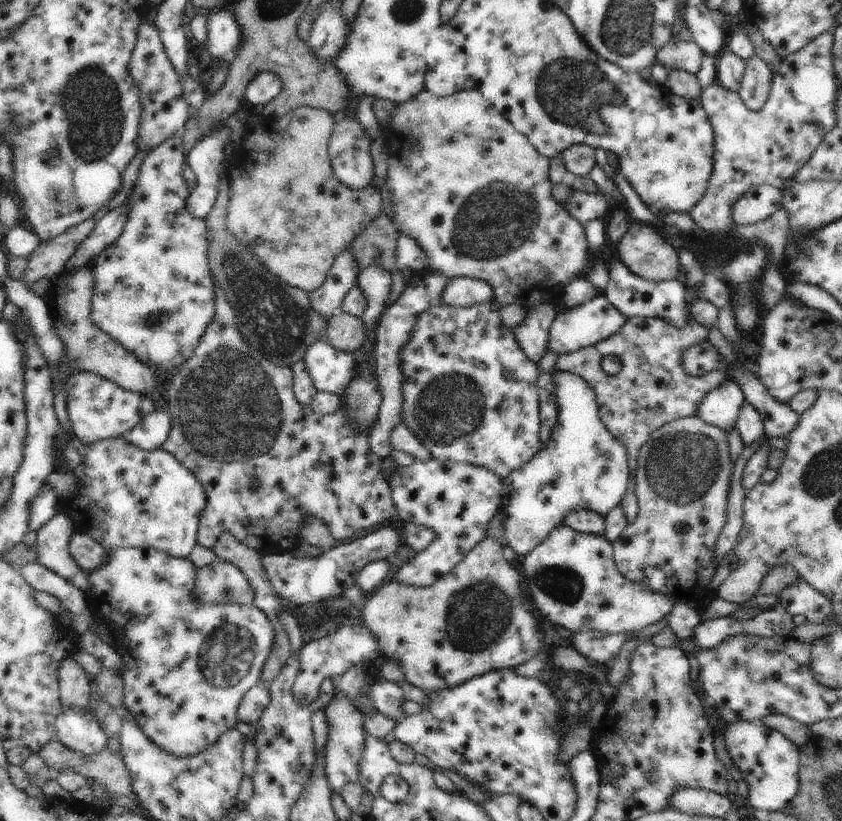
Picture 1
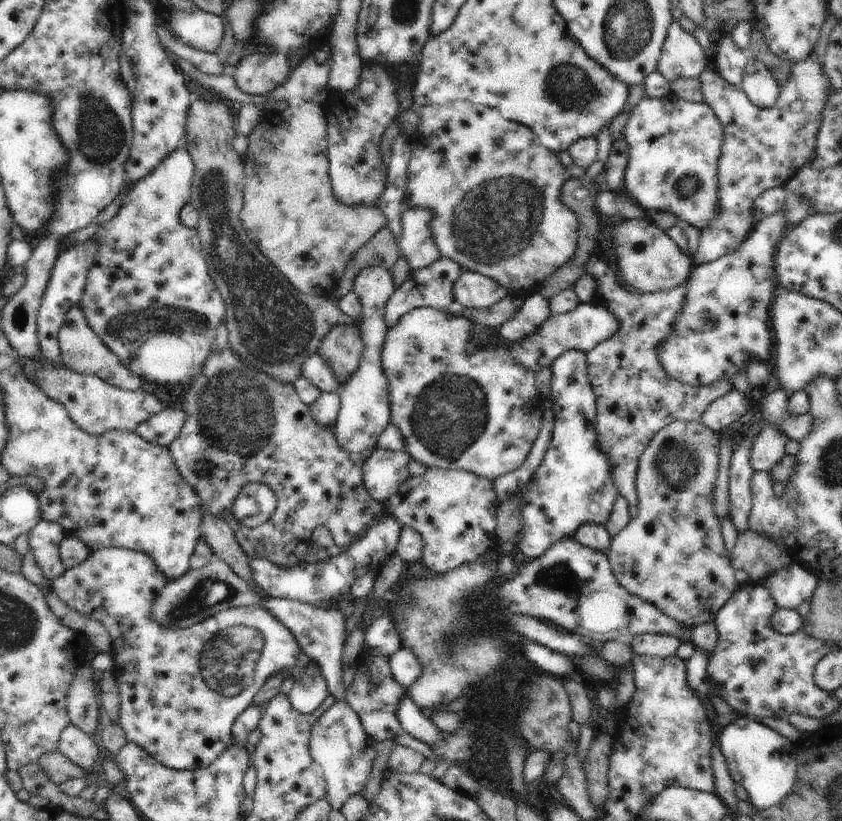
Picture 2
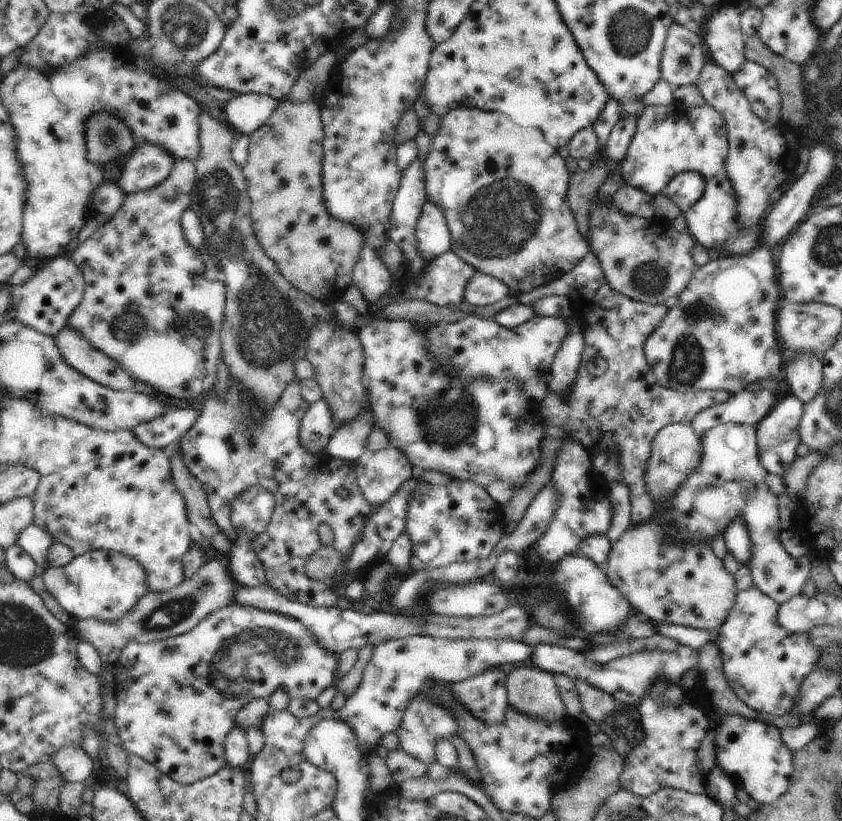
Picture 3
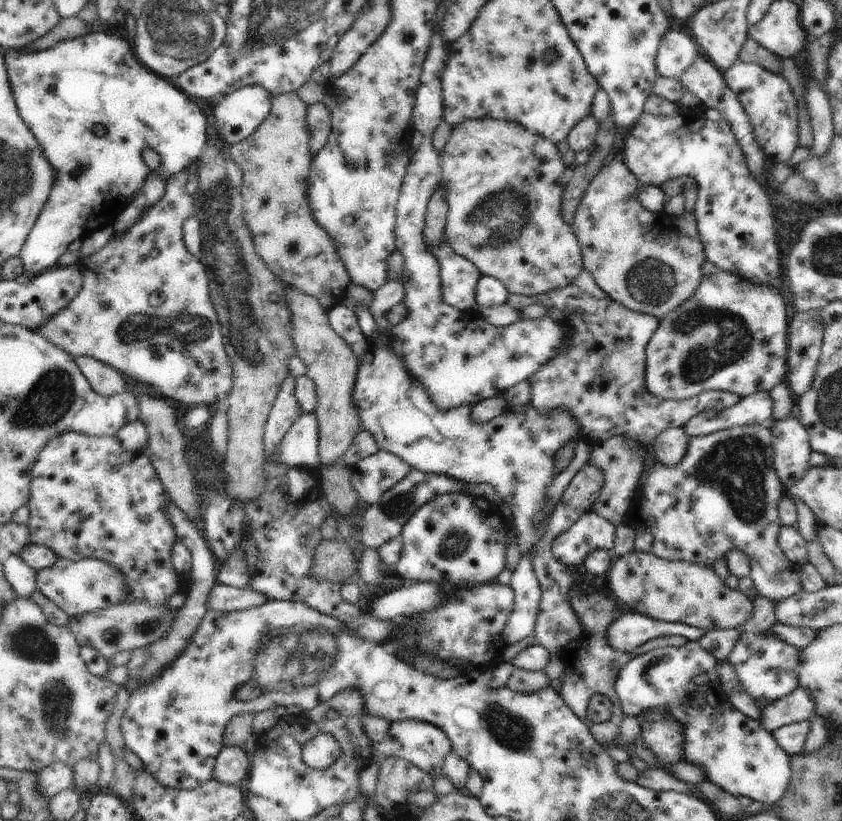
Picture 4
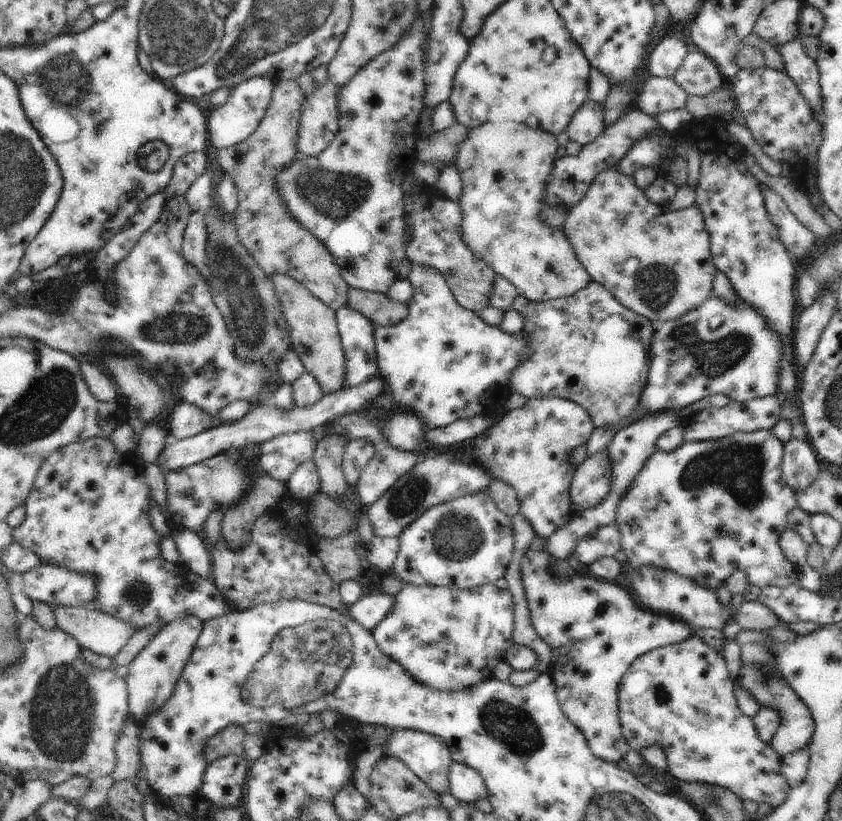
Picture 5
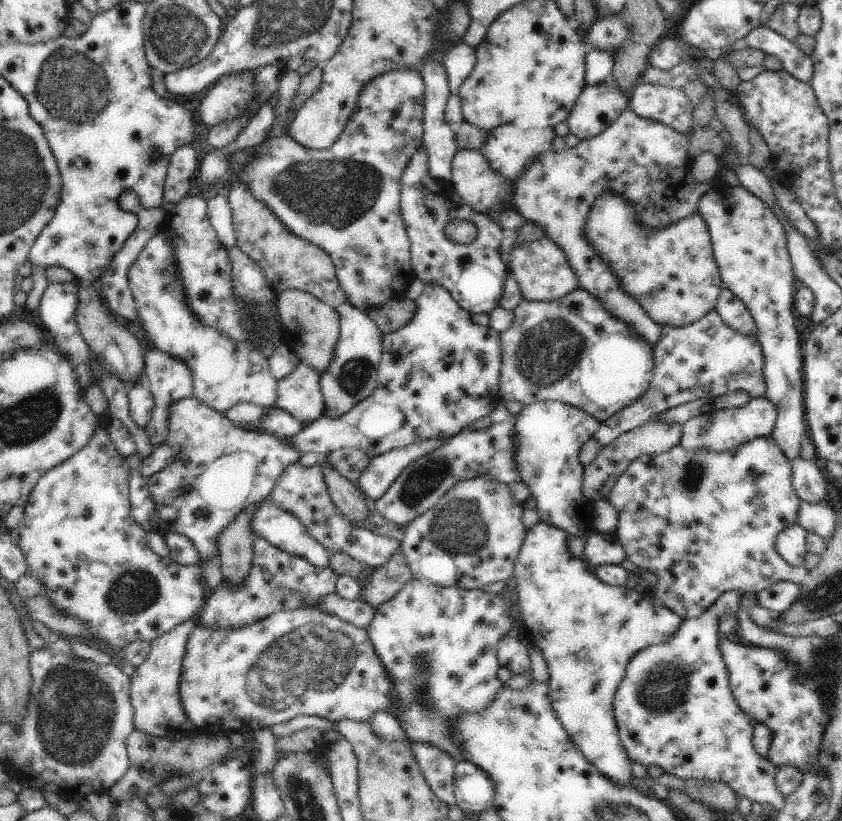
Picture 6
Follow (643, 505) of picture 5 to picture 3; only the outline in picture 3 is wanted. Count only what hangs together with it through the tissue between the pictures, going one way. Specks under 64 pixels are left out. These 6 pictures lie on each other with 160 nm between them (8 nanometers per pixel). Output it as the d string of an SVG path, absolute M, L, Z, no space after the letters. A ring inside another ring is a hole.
M724 423L706 431L701 440L701 459L699 465L680 484L677 491L665 501L658 501L653 509L650 520L657 521L663 536L668 543L680 545L710 545L716 538L716 534L729 527L734 519L743 519L743 523L749 532L752 543L751 557L747 567L753 578L753 586L759 588L765 595L770 596L779 605L789 601L792 597L802 592L811 574L811 560L806 557L795 559L790 556L779 541L778 532L781 532L779 519L779 498L769 489L765 483L769 473L759 459L757 445L757 425Z

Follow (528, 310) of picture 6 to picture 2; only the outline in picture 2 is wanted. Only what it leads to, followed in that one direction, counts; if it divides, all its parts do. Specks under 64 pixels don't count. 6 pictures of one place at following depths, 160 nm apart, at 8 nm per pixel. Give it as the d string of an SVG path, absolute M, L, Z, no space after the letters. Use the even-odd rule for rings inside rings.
M594 255L584 266L584 274L590 274L598 286L593 303L604 305L620 320L620 330L614 336L586 353L587 372L597 397L598 446L610 458L614 486L628 500L629 516L634 519L638 516L635 483L639 461L650 440L675 421L700 421L706 408L734 387L726 380L707 386L682 384L668 376L658 360L658 348L674 330L674 318L686 302L686 283L670 291L639 293L623 287L610 263Z

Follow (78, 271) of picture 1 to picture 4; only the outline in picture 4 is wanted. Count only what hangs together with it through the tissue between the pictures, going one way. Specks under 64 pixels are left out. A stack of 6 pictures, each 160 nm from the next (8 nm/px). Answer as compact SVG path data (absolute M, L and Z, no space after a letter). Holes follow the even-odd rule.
M76 356L74 362L94 392L110 397L126 391L126 383L116 368L90 356Z

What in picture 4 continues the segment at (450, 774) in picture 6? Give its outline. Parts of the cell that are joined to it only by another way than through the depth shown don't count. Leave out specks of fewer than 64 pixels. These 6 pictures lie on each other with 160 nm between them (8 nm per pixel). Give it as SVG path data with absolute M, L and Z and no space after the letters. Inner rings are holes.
M410 718L407 720L398 720L392 722L388 730L388 736L384 742L376 743L372 750L372 759L375 762L382 763L386 758L395 757L412 762L420 770L428 772L433 778L442 775L444 760L450 755L452 746L450 738L442 728L430 722L421 722Z

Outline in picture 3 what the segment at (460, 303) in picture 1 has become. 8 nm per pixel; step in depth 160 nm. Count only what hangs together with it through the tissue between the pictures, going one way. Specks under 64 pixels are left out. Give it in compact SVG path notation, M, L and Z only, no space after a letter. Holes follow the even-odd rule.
M476 271L465 288L465 302L475 307L493 305L509 294L509 288L496 277Z

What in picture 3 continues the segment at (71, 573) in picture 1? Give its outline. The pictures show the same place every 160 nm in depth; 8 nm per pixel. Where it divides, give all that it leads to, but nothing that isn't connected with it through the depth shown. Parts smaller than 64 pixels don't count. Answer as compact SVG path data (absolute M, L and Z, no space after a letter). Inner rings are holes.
M32 523L19 532L15 543L32 557L40 571L48 568L46 554L54 542L46 529Z

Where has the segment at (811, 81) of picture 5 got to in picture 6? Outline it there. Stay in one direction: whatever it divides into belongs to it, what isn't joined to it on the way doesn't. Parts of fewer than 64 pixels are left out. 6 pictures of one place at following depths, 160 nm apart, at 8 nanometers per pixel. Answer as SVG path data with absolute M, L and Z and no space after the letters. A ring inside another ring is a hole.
M758 25L744 38L746 46L760 49L765 54L772 54L779 58L792 76L802 82L807 82L813 75L811 58L804 54L794 41L788 40L781 34L774 32L768 25Z

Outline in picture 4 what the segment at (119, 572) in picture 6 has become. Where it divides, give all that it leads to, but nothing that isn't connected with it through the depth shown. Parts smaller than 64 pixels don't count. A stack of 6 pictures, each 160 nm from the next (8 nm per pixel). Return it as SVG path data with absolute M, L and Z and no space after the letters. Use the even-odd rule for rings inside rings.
M62 432L42 448L30 476L27 526L33 544L52 548L60 559L71 562L94 558L116 566L126 582L127 604L146 600L152 606L164 606L180 591L182 576L172 566L172 548L178 536L168 513L169 495L152 467L148 449L126 451L116 436ZM215 584L214 586L214 610L236 610L248 609L265 604L268 596L262 592L256 592L254 588L234 587L226 584Z

